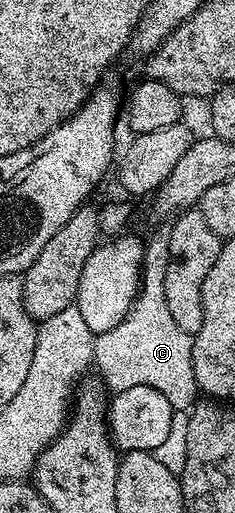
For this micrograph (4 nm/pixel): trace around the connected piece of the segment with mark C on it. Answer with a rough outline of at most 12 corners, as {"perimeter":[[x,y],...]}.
{"perimeter":[[170,227],[146,243],[141,288],[93,364],[110,393],[199,399],[193,336],[167,307]]}

